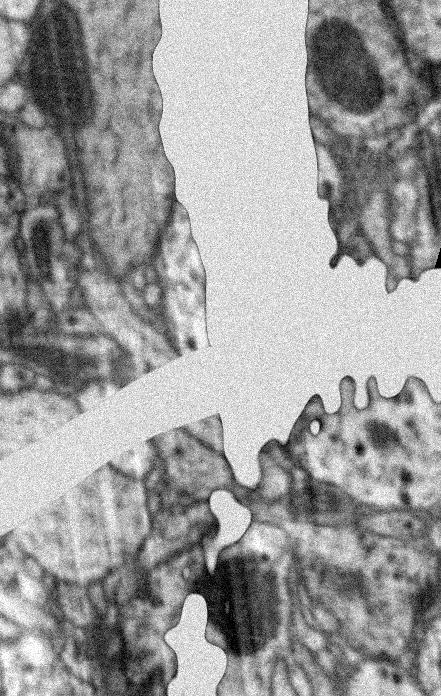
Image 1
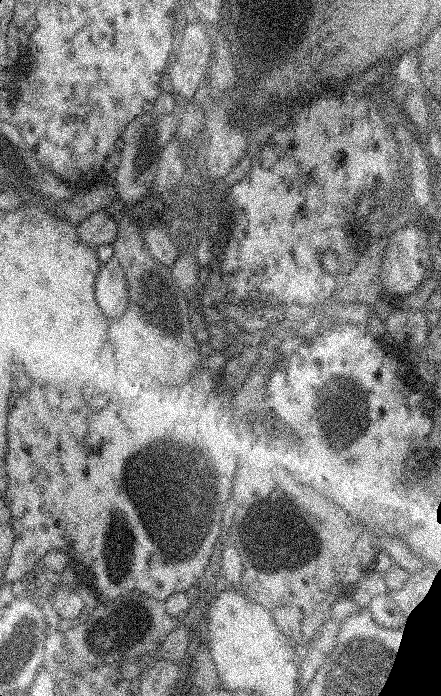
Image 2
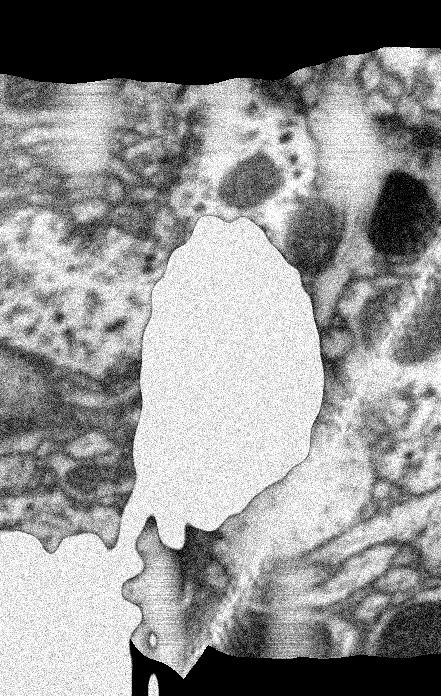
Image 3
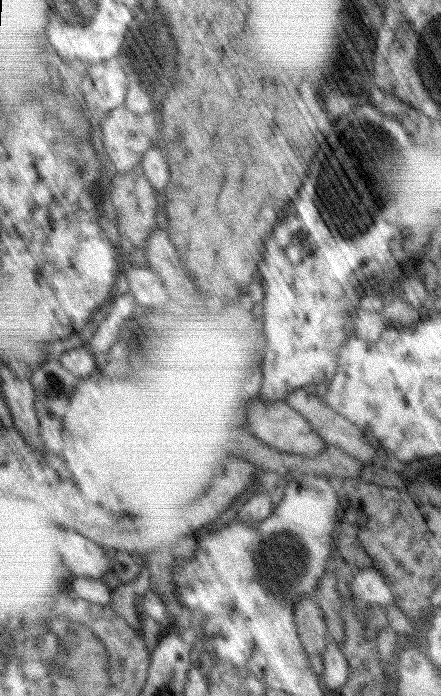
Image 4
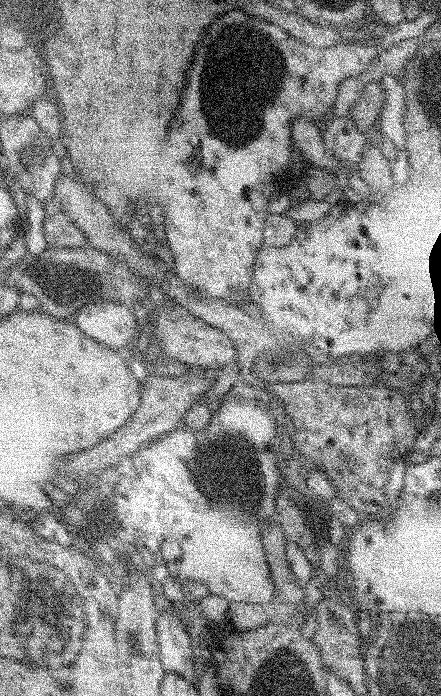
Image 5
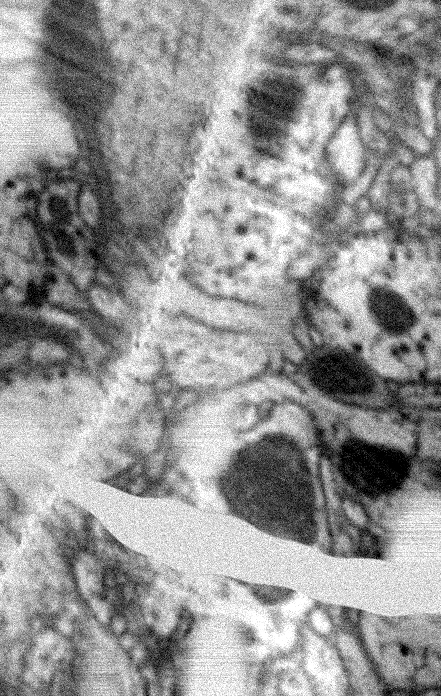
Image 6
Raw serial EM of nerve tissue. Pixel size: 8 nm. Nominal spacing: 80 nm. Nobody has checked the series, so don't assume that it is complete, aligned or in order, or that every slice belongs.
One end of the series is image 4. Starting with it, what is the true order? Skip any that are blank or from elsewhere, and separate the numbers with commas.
4, 5, 1, 6, 3, 2

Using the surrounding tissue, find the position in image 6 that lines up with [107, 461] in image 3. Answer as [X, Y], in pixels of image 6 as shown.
[81, 239]

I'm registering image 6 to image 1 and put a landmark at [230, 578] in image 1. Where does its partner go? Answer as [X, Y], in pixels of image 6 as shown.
[264, 472]

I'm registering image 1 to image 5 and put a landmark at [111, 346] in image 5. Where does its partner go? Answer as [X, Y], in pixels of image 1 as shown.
[136, 477]

